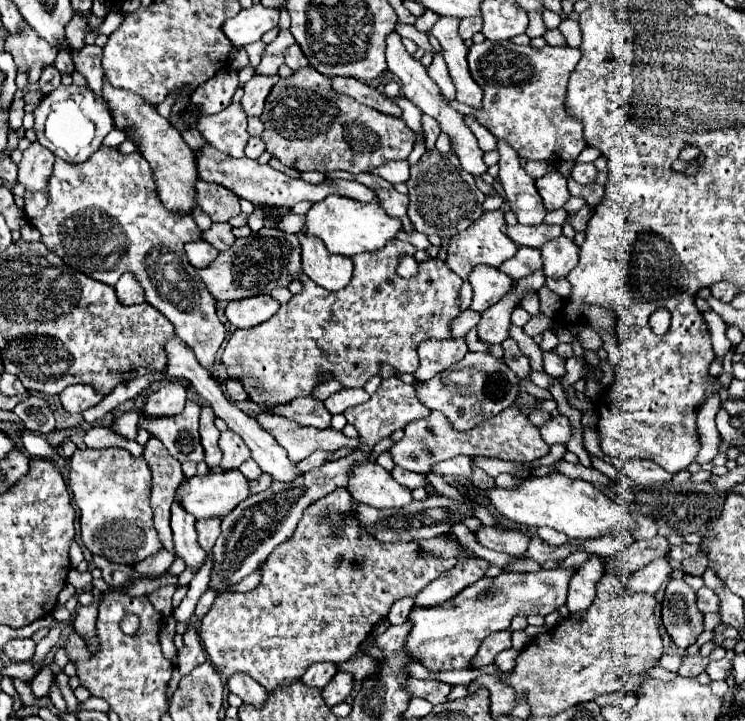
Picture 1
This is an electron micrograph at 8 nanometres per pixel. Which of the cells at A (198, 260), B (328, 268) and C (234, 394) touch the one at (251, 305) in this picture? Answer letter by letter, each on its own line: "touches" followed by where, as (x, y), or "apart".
A: apart
B: apart
C: apart

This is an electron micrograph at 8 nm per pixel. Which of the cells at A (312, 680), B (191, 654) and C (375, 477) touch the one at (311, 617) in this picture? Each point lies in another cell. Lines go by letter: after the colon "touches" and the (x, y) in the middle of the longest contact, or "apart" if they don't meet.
A: touches (315, 662)
B: touches (201, 645)
C: touches (350, 494)

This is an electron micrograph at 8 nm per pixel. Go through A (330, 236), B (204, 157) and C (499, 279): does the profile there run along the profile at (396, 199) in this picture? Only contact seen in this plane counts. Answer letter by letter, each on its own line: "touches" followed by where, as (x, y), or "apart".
A: touches (390, 216)
B: touches (376, 195)
C: apart

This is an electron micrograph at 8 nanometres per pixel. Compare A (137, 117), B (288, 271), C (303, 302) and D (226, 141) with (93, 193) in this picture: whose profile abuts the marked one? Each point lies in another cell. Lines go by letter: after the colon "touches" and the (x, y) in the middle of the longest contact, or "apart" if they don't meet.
A: touches (158, 189)
B: touches (205, 285)
C: touches (225, 340)
D: apart

